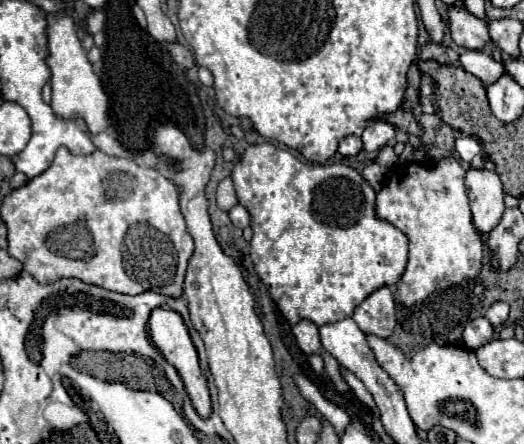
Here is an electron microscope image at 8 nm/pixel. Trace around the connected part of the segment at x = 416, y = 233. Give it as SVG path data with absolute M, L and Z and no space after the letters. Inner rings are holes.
M444 157L434 167L402 167L388 175L388 183L376 193L376 217L392 223L408 237L408 265L396 283L396 297L404 307L422 303L436 289L466 285L476 281L482 269L482 237L472 225L472 213L464 187L466 169L454 159Z

